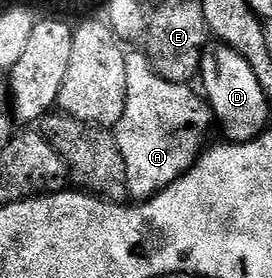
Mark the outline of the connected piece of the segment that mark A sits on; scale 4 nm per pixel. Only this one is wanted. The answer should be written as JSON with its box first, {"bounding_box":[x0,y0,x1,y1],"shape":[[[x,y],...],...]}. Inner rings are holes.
{"bounding_box":[112,50,214,201],"shape":[[[132,50],[127,51],[124,56],[126,62],[126,84],[127,84],[127,96],[126,96],[126,108],[123,109],[122,119],[118,122],[116,127],[113,127],[112,133],[115,136],[115,142],[118,144],[118,150],[122,154],[123,166],[126,168],[126,184],[128,195],[131,199],[135,201],[144,201],[148,198],[152,198],[157,194],[158,191],[169,189],[174,182],[192,167],[193,163],[199,158],[202,145],[202,130],[211,128],[214,115],[211,111],[211,106],[208,105],[207,101],[196,91],[192,90],[192,86],[184,83],[182,85],[174,84],[172,81],[168,80],[167,77],[157,75],[159,74],[153,67],[150,66],[148,62],[148,57],[143,54],[143,51]]]}

